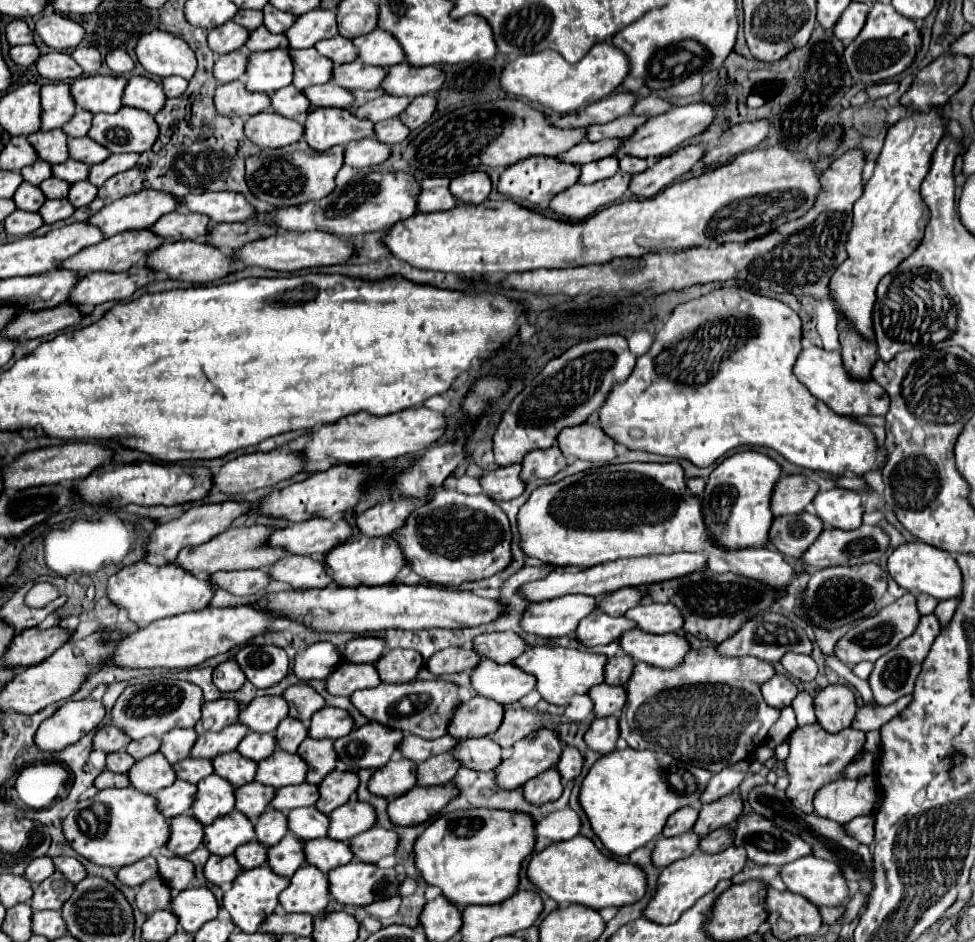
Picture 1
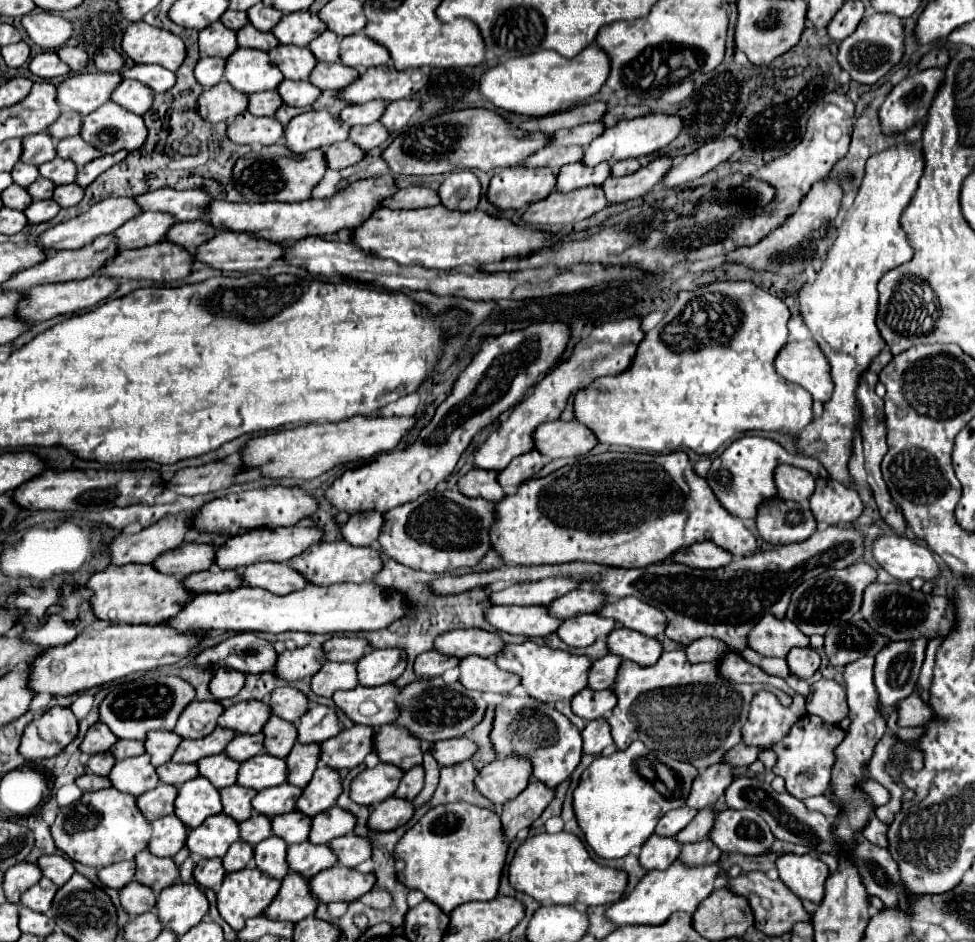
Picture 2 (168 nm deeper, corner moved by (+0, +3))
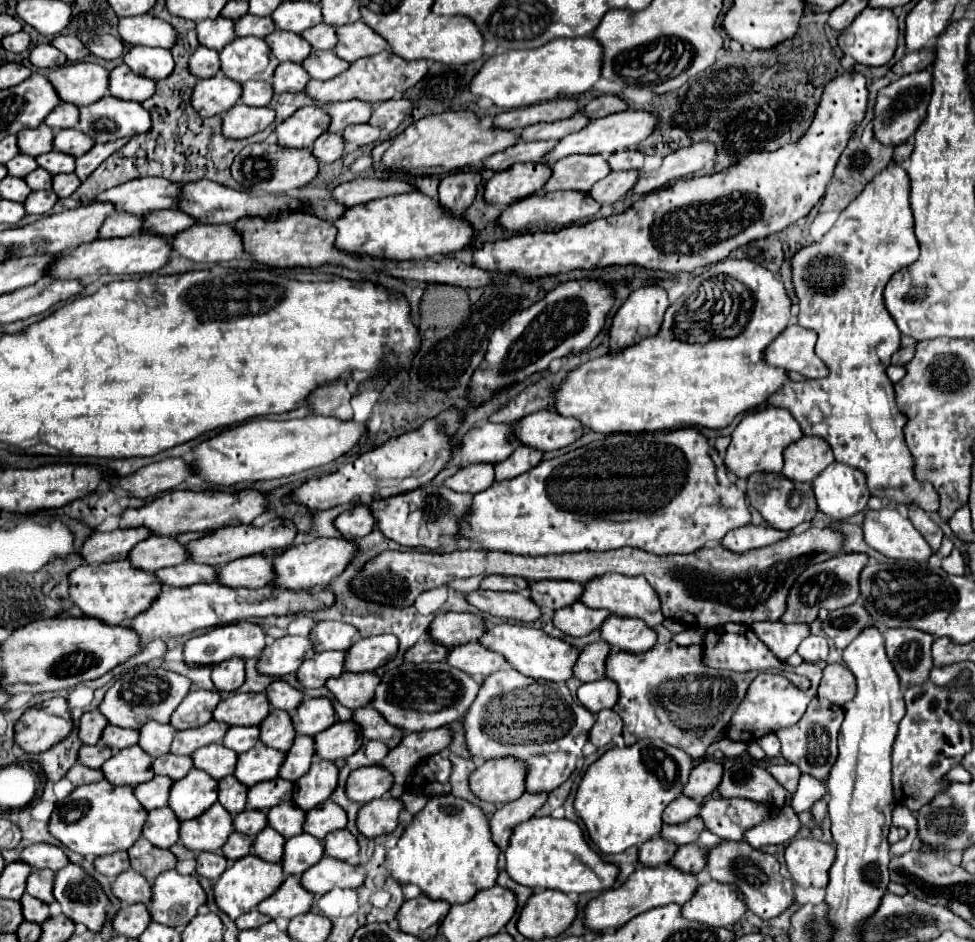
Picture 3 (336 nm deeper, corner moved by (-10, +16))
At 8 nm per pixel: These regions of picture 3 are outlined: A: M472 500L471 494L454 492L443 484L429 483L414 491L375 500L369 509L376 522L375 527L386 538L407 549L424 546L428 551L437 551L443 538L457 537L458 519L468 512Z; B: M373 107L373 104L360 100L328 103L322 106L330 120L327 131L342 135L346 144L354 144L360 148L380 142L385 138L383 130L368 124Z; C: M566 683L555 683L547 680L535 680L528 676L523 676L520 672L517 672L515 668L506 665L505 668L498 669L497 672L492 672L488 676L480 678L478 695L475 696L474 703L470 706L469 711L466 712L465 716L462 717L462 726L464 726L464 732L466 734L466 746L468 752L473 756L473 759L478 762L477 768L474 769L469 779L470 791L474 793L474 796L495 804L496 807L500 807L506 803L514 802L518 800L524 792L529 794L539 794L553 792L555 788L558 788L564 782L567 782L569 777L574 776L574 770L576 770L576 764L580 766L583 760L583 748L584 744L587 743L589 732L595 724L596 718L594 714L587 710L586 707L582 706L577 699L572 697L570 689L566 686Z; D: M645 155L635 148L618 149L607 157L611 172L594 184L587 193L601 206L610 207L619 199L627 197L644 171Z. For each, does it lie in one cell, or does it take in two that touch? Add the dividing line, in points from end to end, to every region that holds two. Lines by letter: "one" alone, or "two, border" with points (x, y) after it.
A: one
B: two, border (367, 123), (351, 124), (342, 134)
C: two, border (478, 762), (498, 757), (517, 759), (525, 766), (523, 780), (525, 791)
D: two, border (611, 171), (634, 169), (638, 173)

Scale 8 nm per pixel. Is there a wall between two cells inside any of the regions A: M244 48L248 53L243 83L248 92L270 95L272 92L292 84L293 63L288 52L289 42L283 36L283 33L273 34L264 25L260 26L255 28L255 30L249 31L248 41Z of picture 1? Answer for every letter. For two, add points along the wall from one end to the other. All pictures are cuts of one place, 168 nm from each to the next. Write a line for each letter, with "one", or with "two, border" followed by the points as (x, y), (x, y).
A: two, border (287, 49), (276, 47), (248, 52)

